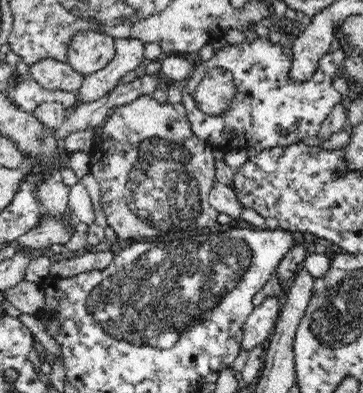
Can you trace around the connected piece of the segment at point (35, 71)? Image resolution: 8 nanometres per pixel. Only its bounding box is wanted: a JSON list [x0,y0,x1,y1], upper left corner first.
[27,57,84,93]

